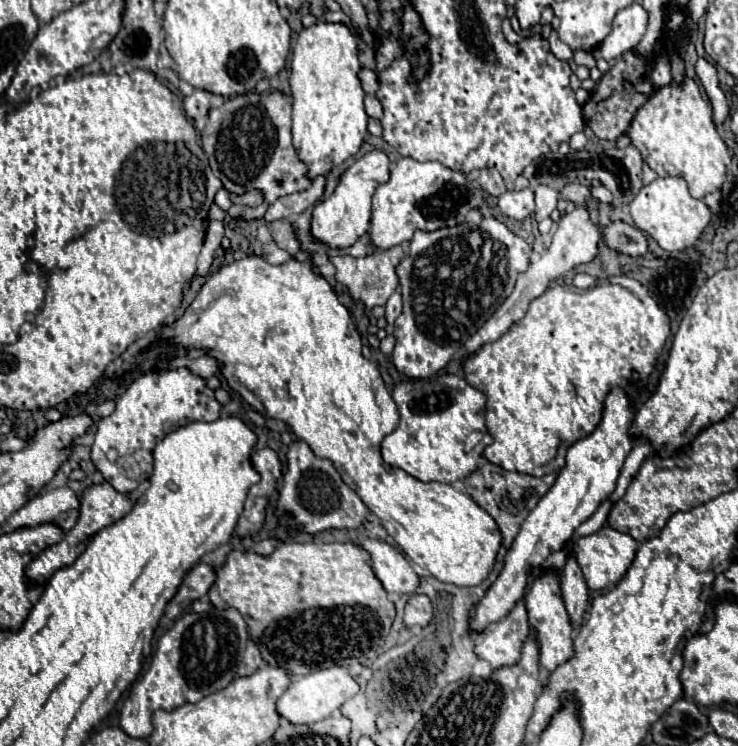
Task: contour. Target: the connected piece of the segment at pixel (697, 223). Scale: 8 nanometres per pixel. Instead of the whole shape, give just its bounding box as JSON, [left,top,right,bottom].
[630,178,710,250]

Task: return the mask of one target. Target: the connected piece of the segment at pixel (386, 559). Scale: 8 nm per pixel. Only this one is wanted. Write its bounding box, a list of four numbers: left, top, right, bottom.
[358,538,420,594]

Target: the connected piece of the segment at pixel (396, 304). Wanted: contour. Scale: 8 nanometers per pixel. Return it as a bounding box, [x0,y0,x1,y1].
[386,292,402,324]

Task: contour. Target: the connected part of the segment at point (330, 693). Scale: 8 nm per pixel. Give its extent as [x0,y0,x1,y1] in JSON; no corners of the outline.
[276,666,358,724]

